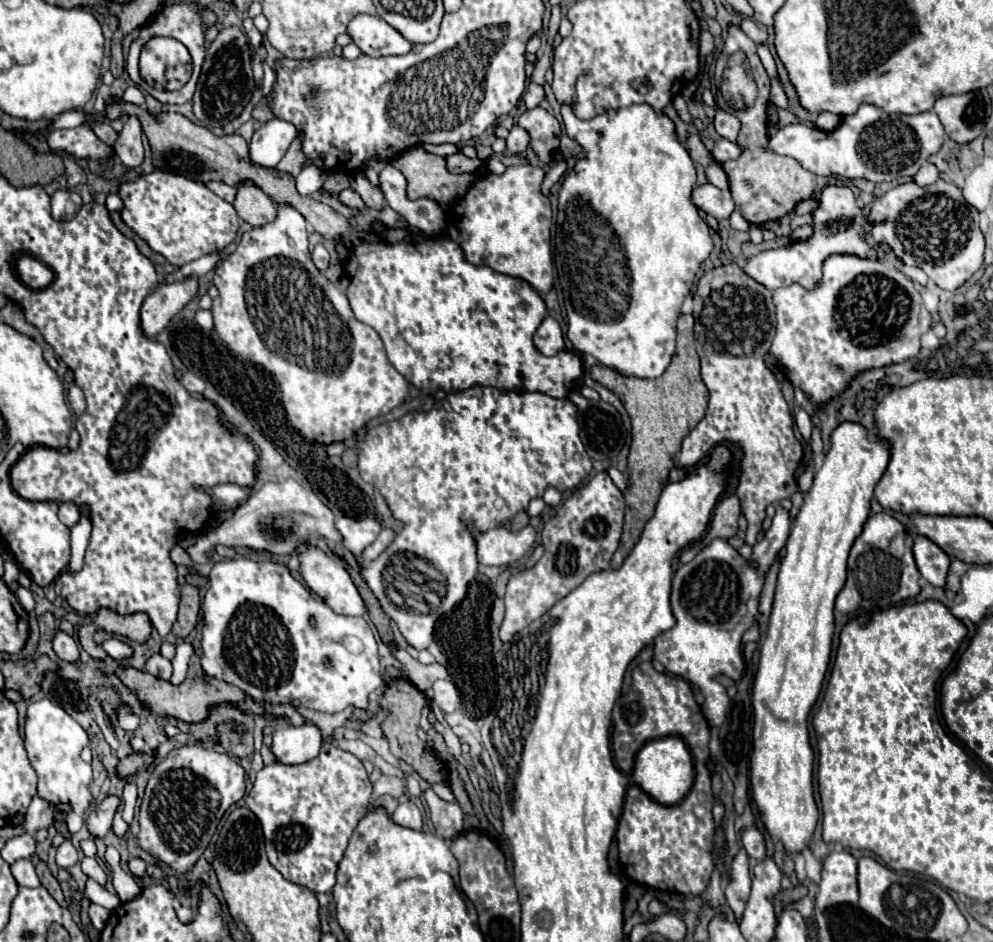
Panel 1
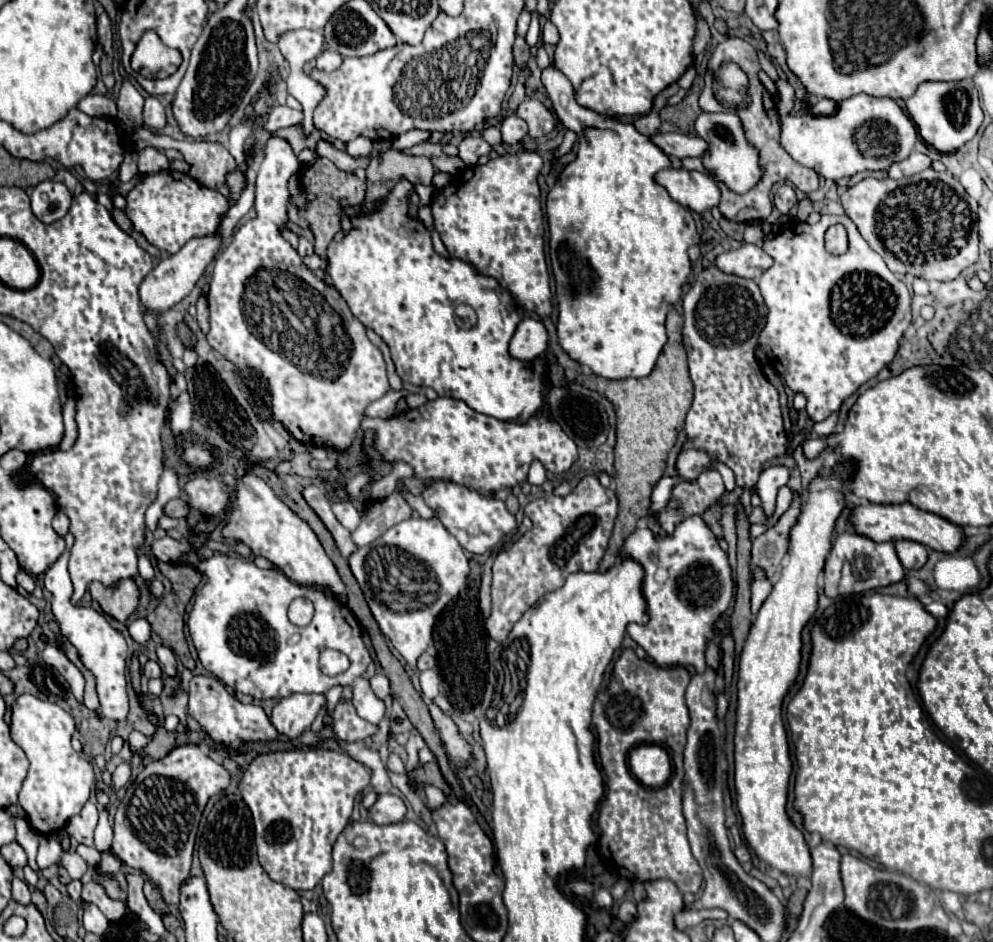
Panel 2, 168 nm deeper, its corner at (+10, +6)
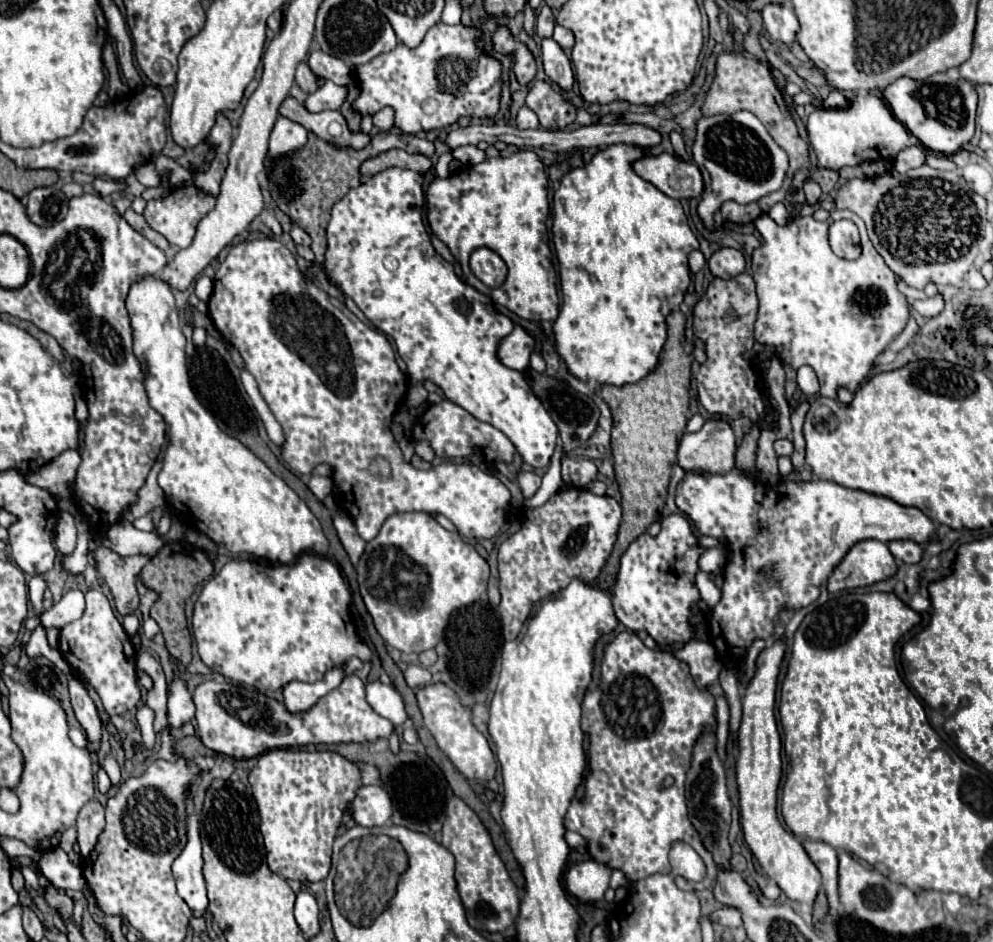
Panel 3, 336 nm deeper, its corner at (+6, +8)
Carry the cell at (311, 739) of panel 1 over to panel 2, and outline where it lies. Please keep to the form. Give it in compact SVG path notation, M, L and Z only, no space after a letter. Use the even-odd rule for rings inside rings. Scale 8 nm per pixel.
M295 693L291 697L281 699L273 707L271 723L285 737L301 737L311 723L315 721L321 705L325 703L325 695L303 695Z

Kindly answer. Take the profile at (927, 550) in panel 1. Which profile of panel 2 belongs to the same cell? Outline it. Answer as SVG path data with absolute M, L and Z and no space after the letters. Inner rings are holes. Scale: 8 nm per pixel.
M901 539L895 541L895 549L905 569L921 569L927 563L927 547L921 543Z

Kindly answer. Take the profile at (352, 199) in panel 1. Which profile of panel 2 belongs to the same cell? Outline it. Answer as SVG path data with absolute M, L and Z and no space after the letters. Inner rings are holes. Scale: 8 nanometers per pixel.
M389 147L379 157L371 159L367 167L367 191L363 199L363 209L371 211L391 193L391 187L395 187L399 179L407 179L413 185L433 185L435 173L437 171L427 157L405 155L403 151Z

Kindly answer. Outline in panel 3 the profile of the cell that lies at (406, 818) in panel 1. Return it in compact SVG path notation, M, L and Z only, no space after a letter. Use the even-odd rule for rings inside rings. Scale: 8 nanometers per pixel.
M369 785L357 789L355 799L349 803L349 811L357 825L381 827L389 823L393 815L393 805L385 789L381 789L379 785Z

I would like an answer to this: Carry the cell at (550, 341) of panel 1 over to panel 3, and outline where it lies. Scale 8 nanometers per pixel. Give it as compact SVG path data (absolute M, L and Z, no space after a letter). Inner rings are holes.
M515 327L507 337L503 337L503 341L499 343L497 349L497 357L503 365L507 365L509 369L515 371L525 371L529 367L529 355L533 351L533 337L523 329L523 327Z

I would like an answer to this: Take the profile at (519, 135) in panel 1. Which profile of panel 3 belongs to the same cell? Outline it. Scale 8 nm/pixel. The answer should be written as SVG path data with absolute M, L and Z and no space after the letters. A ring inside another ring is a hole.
M523 105L523 107L519 109L519 113L517 113L515 125L517 125L519 129L537 129L537 127L539 127L539 119L537 119L537 115L535 115L529 107Z

